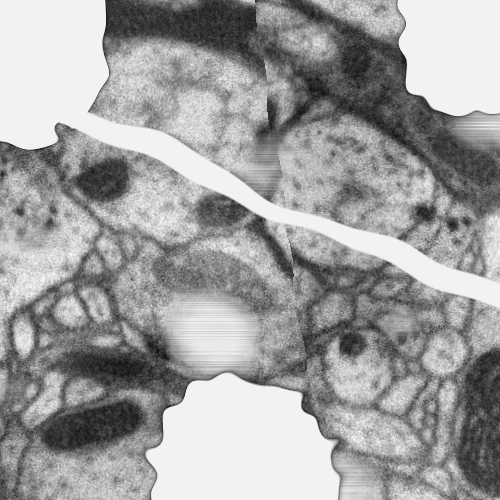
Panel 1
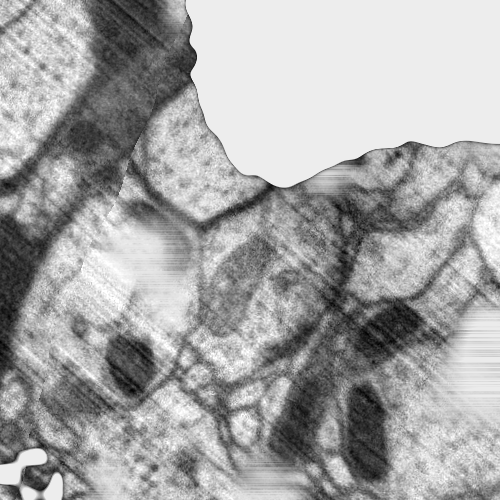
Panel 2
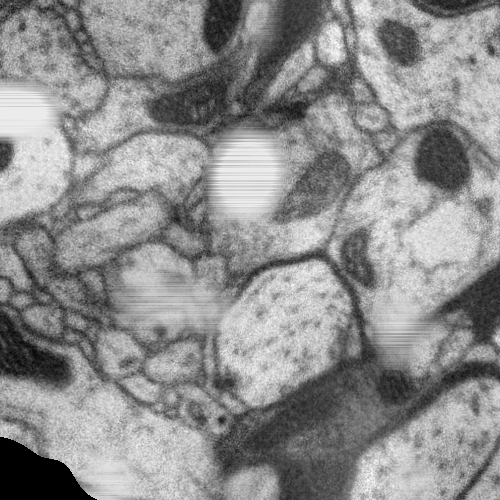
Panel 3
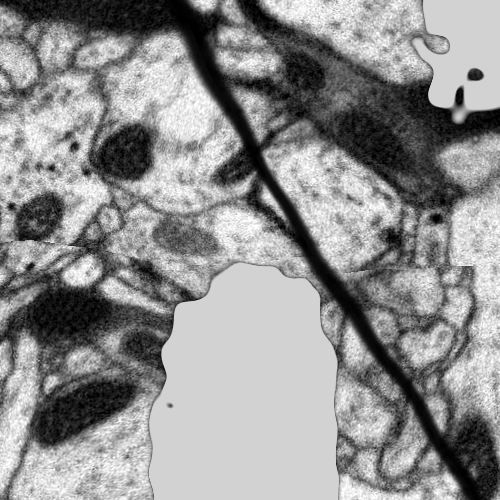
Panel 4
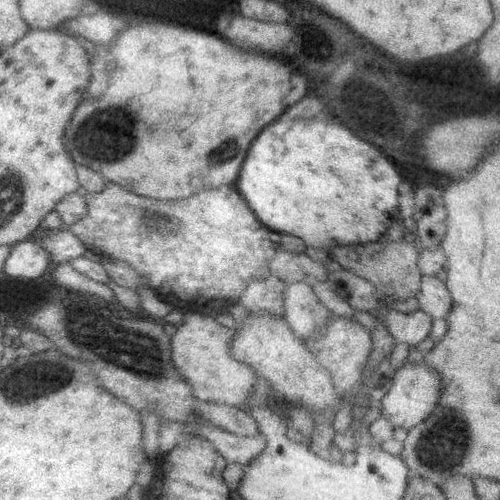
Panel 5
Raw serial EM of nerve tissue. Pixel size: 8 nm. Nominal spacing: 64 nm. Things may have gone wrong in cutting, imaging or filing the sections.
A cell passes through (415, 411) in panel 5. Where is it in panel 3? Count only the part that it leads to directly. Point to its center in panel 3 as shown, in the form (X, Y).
(46, 320)

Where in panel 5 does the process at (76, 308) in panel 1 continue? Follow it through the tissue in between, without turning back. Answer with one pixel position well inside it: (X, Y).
(28, 261)

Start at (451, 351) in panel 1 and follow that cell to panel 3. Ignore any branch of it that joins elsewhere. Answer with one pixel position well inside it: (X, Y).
(118, 354)

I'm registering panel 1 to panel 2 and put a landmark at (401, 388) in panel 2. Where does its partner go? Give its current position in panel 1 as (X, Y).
(132, 455)

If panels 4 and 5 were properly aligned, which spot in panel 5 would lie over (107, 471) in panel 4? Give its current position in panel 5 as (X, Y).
(60, 440)

